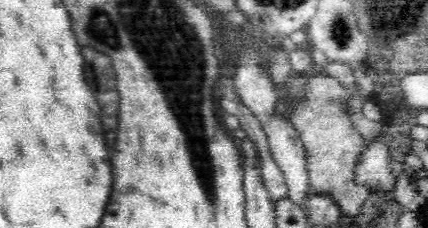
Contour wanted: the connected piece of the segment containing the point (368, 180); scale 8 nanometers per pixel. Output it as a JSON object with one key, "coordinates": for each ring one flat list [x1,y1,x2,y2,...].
{"coordinates":[[379,135,370,148,365,148,355,172,355,181,368,186,371,193,393,193,397,184,397,177,392,171,392,157,388,152,390,143,386,138]]}

